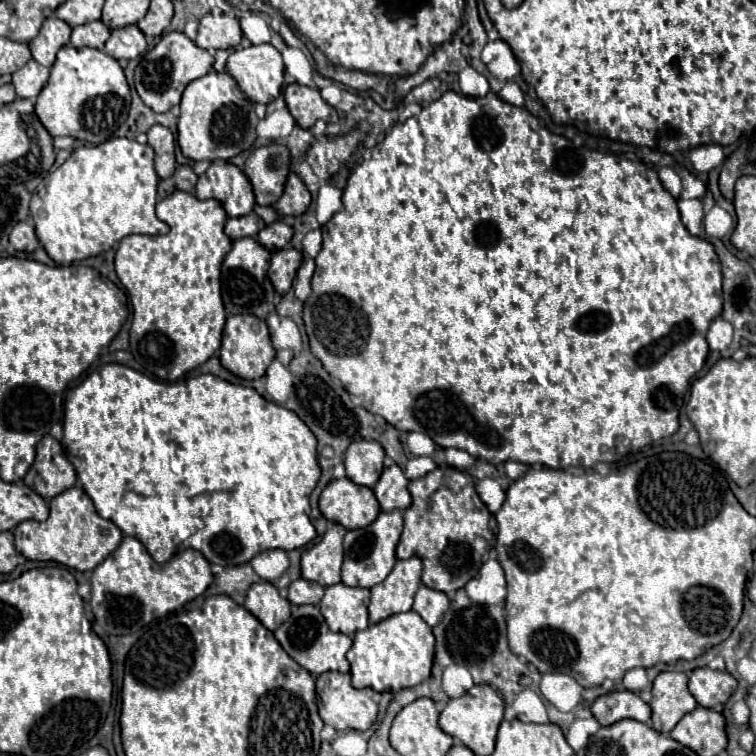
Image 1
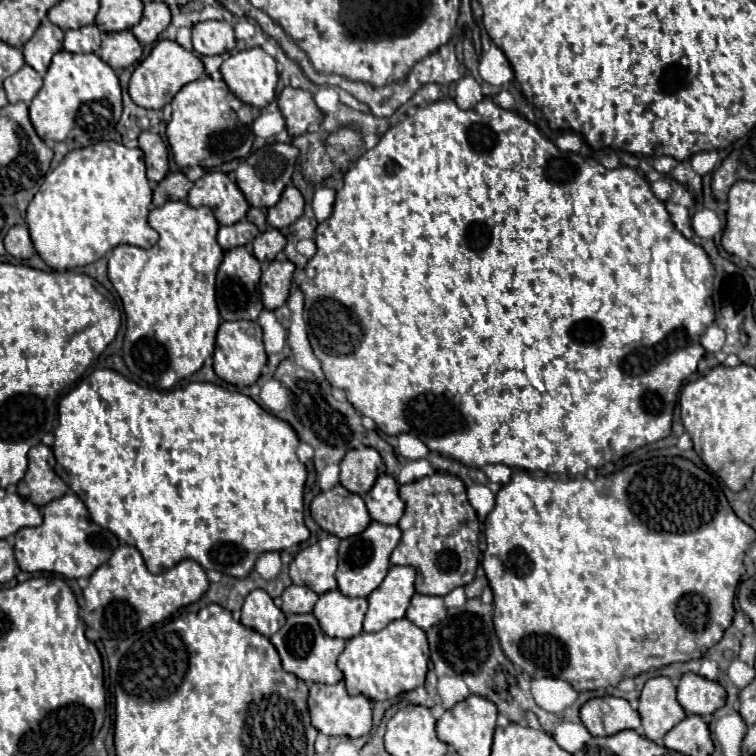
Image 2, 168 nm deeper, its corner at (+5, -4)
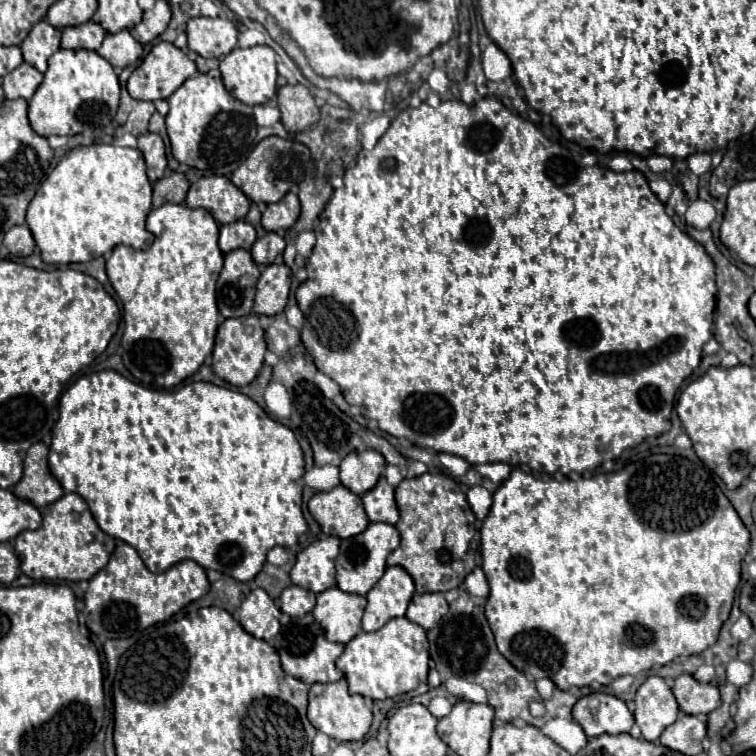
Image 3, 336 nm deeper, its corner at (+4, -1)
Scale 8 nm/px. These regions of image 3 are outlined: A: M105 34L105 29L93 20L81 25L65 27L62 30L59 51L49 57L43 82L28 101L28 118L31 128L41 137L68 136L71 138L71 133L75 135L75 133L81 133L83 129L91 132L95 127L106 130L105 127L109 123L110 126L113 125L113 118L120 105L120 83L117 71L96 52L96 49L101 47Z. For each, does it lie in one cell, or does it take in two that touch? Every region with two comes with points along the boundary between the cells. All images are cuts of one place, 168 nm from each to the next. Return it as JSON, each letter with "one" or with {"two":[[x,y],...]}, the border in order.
{"A":{"two":[[60,48],[86,48],[95,51]]}}

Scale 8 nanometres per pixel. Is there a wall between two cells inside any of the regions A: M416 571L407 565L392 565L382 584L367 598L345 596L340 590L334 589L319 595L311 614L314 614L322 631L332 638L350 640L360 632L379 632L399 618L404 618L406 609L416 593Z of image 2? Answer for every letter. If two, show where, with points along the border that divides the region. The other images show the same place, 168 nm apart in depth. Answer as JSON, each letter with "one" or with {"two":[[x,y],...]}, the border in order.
{"A":{"two":[[367,598],[367,609],[362,620],[363,630]]}}

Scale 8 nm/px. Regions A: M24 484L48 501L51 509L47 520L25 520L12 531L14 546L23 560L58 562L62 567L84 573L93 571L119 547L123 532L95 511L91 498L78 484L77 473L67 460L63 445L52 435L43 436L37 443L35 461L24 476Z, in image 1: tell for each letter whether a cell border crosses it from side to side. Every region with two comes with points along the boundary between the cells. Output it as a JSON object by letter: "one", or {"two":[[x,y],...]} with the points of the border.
{"A":{"two":[[77,484],[61,491],[48,501]]}}

